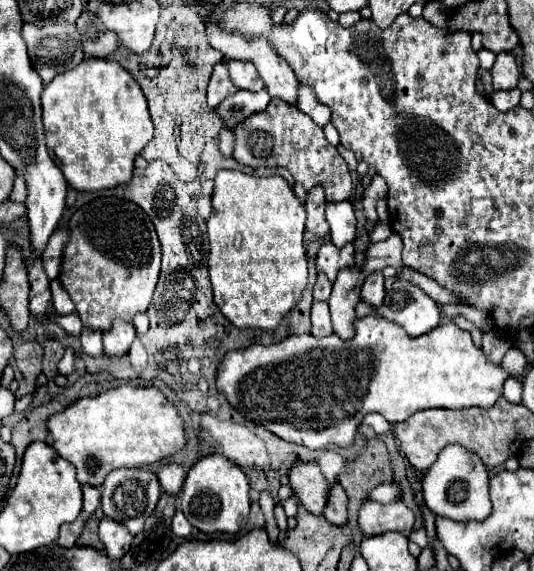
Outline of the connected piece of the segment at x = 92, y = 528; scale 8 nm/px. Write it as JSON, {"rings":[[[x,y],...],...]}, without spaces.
{"rings":[[[92,515],[92,517],[86,521],[86,525],[84,525],[84,529],[82,529],[76,545],[90,545],[90,547],[94,547],[94,549],[104,549],[102,541],[98,539],[98,523],[100,523],[98,517]]]}

